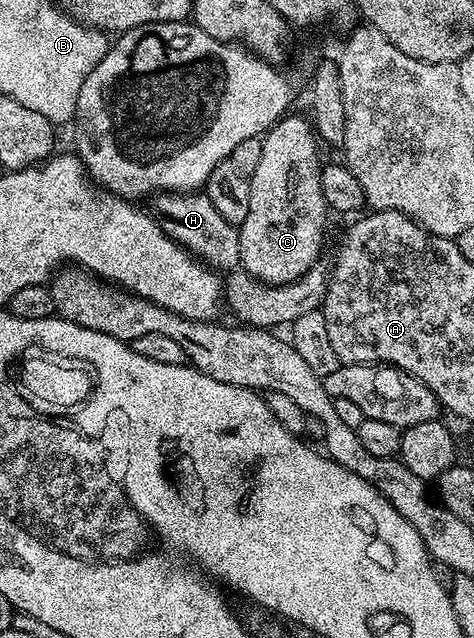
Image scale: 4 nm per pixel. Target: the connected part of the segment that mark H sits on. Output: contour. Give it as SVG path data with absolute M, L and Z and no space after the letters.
M203 191L190 193L166 193L155 198L156 206L150 209L153 217L187 252L200 258L206 265L217 271L232 271L240 265L240 230L226 223L222 215L210 203Z

